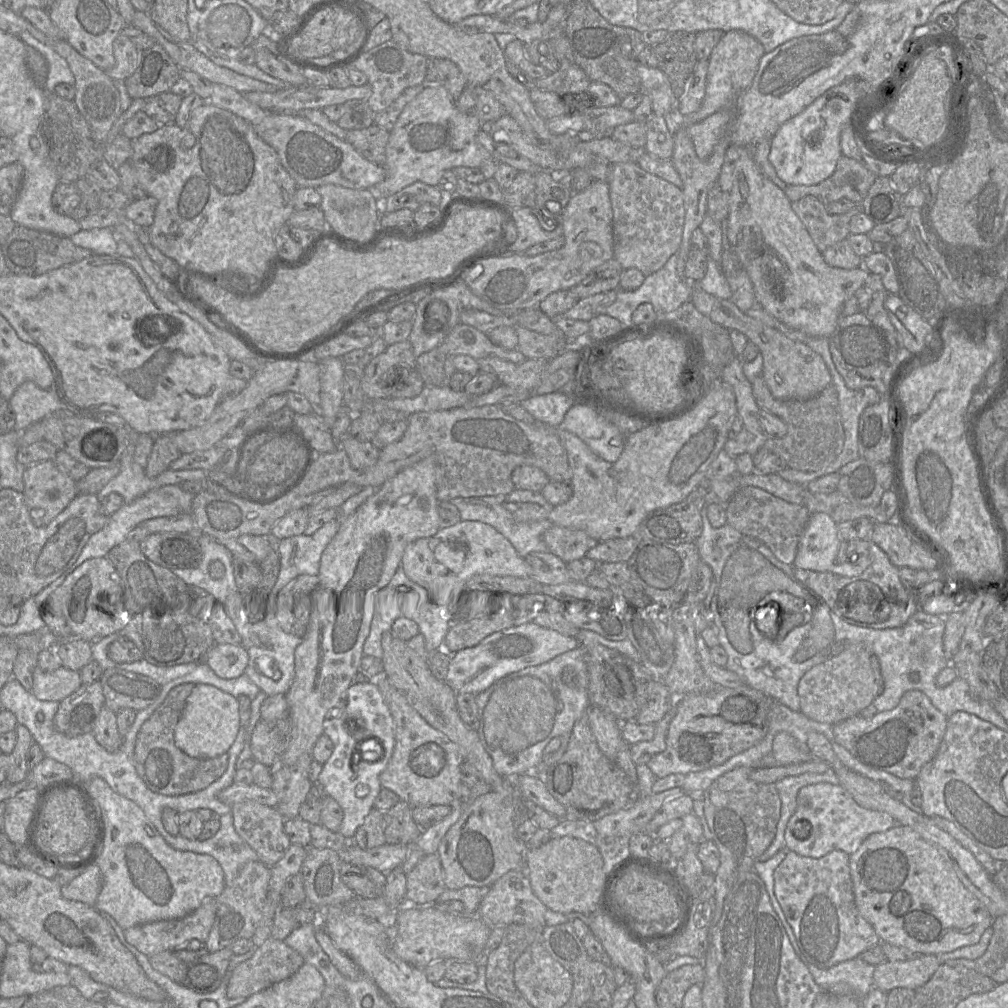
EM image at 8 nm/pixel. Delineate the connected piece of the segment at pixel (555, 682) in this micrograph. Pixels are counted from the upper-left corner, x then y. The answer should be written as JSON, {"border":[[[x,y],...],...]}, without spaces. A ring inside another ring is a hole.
{"border":[[[580,630],[576,638],[578,646],[575,649],[546,663],[511,673],[475,695],[479,720],[477,732],[501,776],[516,778],[523,774],[535,774],[535,769],[542,763],[543,752],[553,738],[560,737],[569,743],[574,724],[585,718],[590,706],[586,655],[593,646],[600,644],[615,649],[640,663],[639,653],[628,638],[612,641],[590,630]],[[564,670],[575,673],[576,685],[563,682]]]}

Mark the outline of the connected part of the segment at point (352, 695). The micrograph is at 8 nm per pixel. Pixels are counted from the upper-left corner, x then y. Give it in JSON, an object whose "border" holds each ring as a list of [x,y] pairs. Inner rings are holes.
{"border":[[[376,681],[372,682],[354,682],[352,685],[343,693],[342,699],[339,702],[338,706],[336,706],[336,710],[332,710],[330,715],[325,719],[323,724],[323,733],[324,735],[327,735],[332,743],[333,743],[333,752],[329,759],[322,765],[321,773],[318,777],[317,784],[323,789],[323,791],[326,793],[327,796],[332,797],[334,800],[337,801],[337,803],[340,805],[340,807],[343,810],[343,820],[342,823],[338,829],[338,833],[340,833],[345,839],[348,841],[352,841],[357,829],[360,827],[360,825],[363,823],[365,817],[368,815],[368,813],[374,808],[374,801],[376,797],[378,796],[382,786],[380,784],[380,775],[385,770],[385,768],[388,765],[388,762],[392,756],[394,746],[395,746],[395,738],[394,738],[394,728],[393,728],[393,718],[391,715],[391,712],[381,694],[381,691],[379,690]],[[369,741],[374,741],[376,745],[378,746],[380,752],[382,752],[382,756],[377,761],[365,761],[362,759],[359,759],[358,755],[358,746],[360,744],[368,743]]]}

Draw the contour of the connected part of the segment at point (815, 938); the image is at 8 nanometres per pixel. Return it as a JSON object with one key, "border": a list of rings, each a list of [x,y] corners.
{"border":[[[841,850],[821,858],[790,851],[774,871],[776,898],[805,959],[819,969],[854,959],[881,942],[856,907],[849,857]]]}

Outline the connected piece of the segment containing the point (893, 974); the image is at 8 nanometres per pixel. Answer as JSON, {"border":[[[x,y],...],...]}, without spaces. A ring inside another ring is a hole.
{"border":[[[935,955],[916,956],[902,961],[886,960],[875,966],[873,987],[885,993],[895,988],[917,988],[927,983],[940,965]]]}

